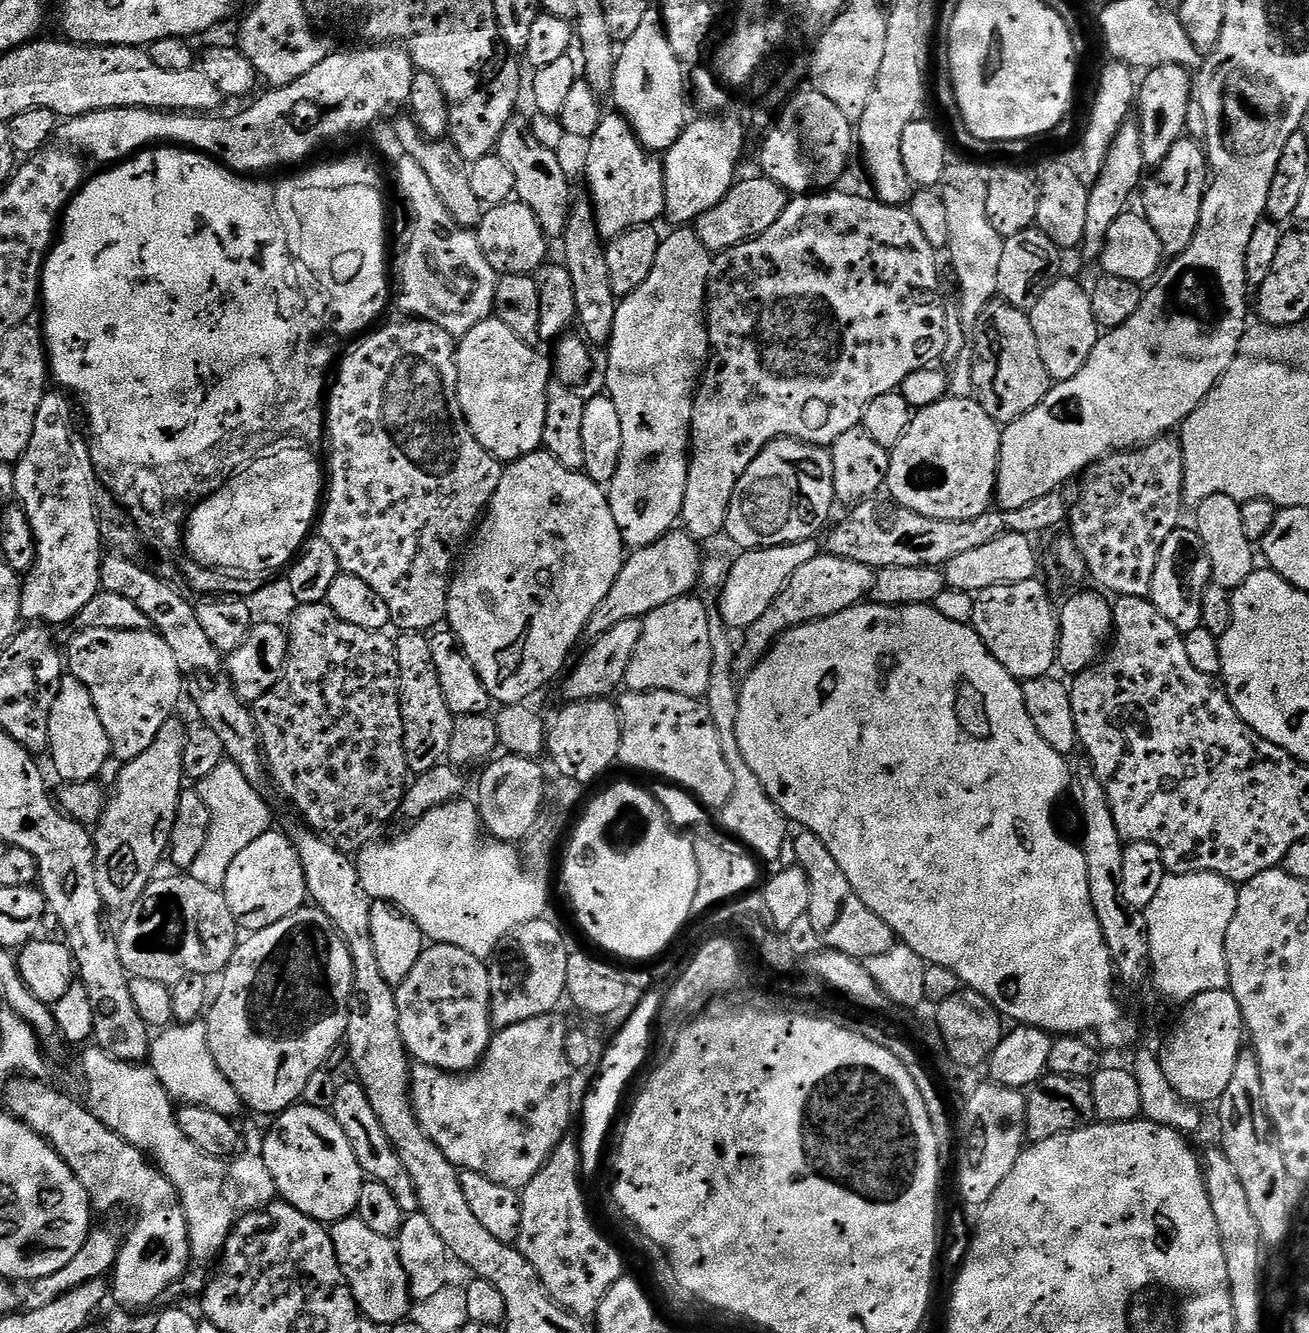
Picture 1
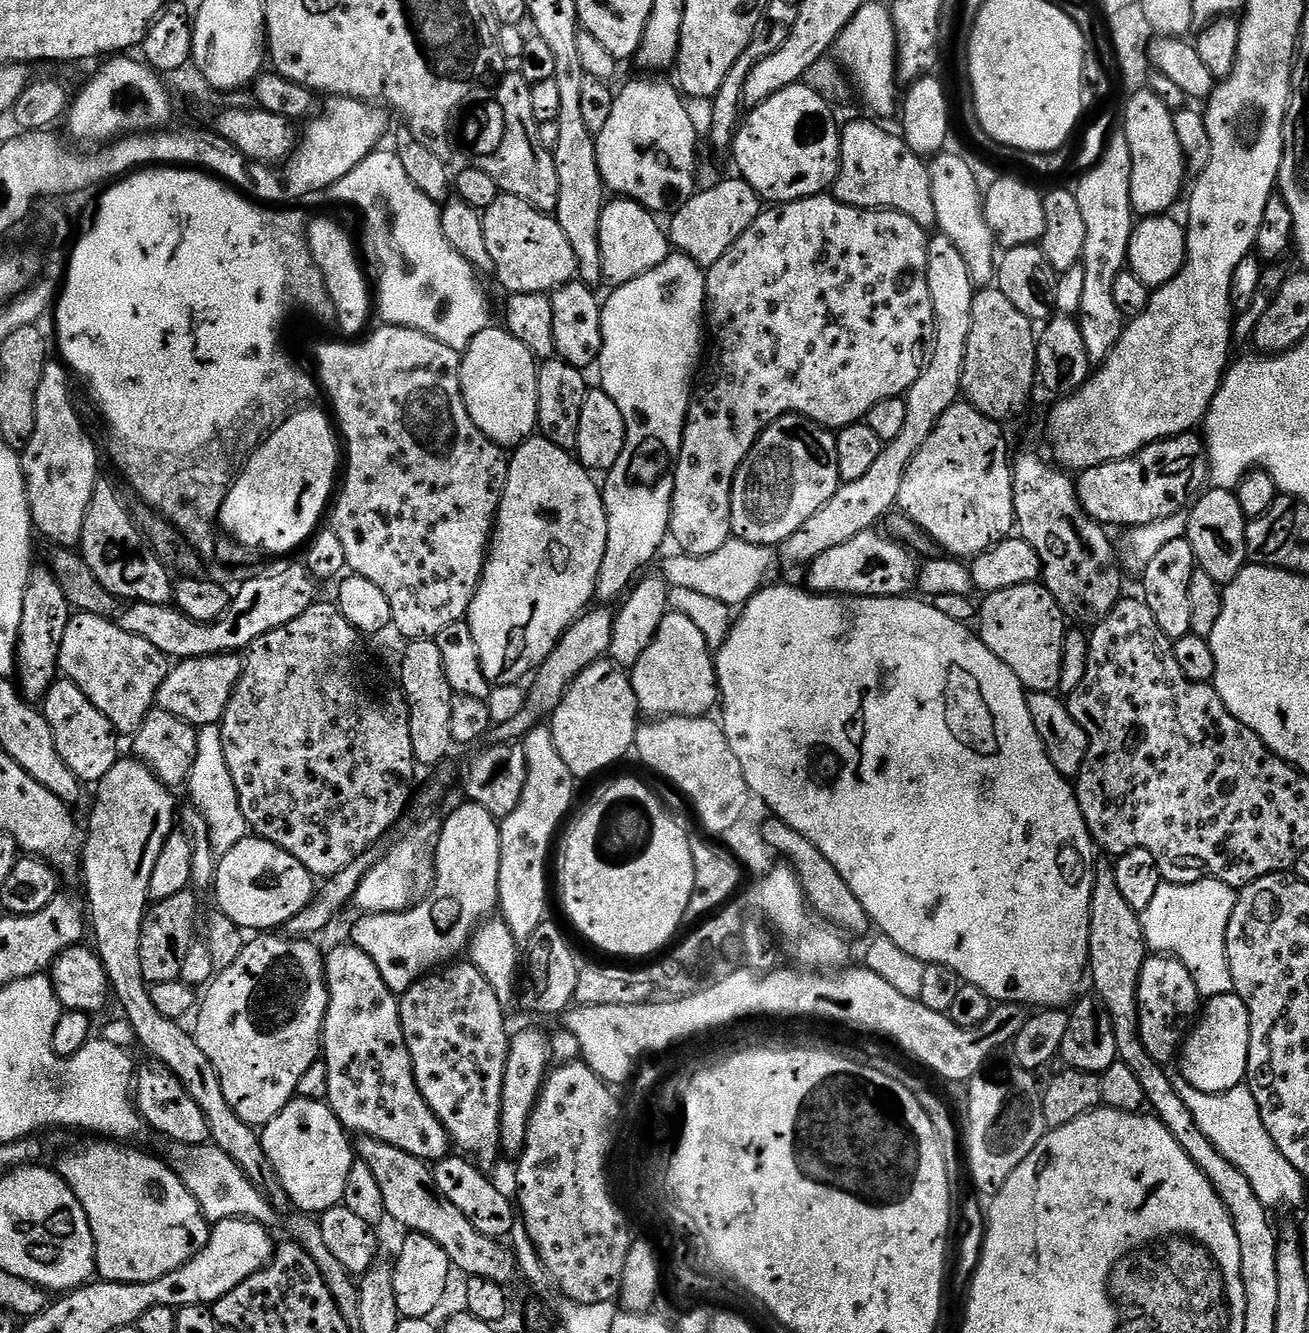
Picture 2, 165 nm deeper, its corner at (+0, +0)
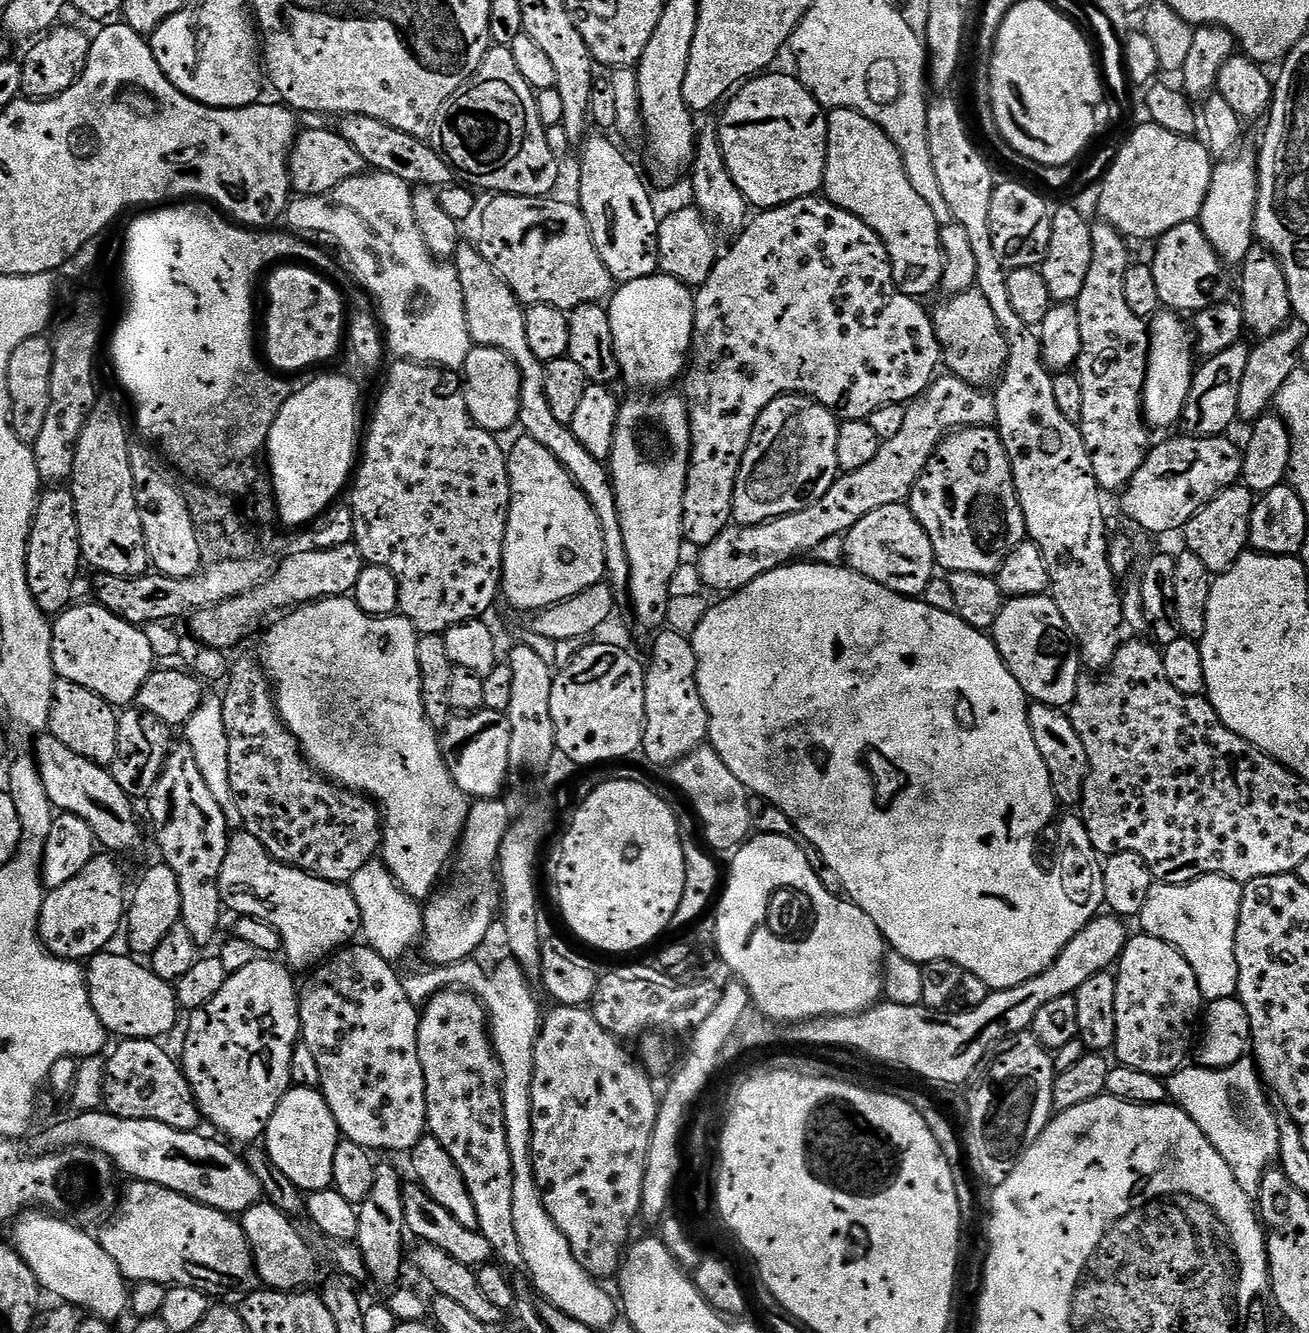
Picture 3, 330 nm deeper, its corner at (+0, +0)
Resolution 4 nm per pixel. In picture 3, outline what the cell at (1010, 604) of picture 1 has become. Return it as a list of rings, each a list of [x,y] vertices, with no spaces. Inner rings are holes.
[[[1051,595],[1013,596],[1005,599],[1004,605],[996,616],[994,626],[990,629],[990,635],[996,644],[998,654],[1004,659],[1010,674],[1014,674],[1018,686],[1022,686],[1024,695],[1029,701],[1048,704],[1052,708],[1067,709],[1072,705],[1082,675],[1080,650],[1076,646],[1076,639],[1070,626],[1066,626],[1066,618],[1062,618],[1062,610],[1058,610]]]

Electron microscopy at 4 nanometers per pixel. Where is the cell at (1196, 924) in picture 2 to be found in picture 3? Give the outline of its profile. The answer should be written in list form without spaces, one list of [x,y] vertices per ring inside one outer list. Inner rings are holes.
[[[1199,876],[1185,884],[1156,882],[1150,894],[1146,894],[1146,906],[1140,911],[1138,923],[1144,927],[1143,935],[1162,938],[1180,951],[1182,958],[1190,962],[1205,1001],[1236,996],[1236,931],[1243,893],[1243,884],[1225,876]]]

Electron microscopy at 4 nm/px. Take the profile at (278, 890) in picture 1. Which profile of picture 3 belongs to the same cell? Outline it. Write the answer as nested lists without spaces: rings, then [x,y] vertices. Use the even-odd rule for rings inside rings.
[[[243,830],[237,831],[228,841],[226,862],[222,862],[220,898],[224,901],[225,909],[233,908],[240,916],[253,916],[274,926],[280,935],[283,955],[300,960],[301,966],[307,970],[315,969],[341,948],[351,945],[355,941],[352,939],[359,937],[362,932],[358,902],[354,902],[351,887],[311,876],[309,872],[278,862],[264,849],[262,842],[258,842],[258,838]]]

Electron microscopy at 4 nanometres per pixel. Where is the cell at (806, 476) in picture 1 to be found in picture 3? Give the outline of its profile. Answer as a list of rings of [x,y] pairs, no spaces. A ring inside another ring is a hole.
[[[780,396],[758,418],[752,431],[750,446],[746,446],[746,454],[742,458],[742,466],[738,470],[738,478],[734,486],[734,502],[732,503],[732,520],[737,524],[761,524],[786,514],[794,514],[798,510],[806,510],[806,506],[814,506],[836,477],[841,475],[838,466],[838,418],[829,408],[823,406],[809,396]]]

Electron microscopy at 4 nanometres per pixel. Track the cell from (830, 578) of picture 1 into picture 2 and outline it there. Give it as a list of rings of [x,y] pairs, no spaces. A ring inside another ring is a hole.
[[[878,531],[855,534],[849,541],[818,554],[806,568],[807,591],[821,596],[902,596],[911,593],[918,575],[917,557],[903,544]]]

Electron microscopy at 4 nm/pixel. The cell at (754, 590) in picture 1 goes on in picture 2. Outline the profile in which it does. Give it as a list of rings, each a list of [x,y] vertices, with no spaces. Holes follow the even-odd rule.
[[[942,234],[933,235],[928,241],[926,270],[922,275],[928,283],[930,298],[934,302],[936,344],[932,348],[932,356],[928,359],[927,366],[922,370],[918,382],[914,382],[914,386],[910,386],[904,396],[904,401],[906,402],[904,429],[899,432],[898,438],[885,443],[882,454],[878,454],[878,459],[874,462],[874,466],[863,478],[854,478],[854,482],[841,483],[840,489],[834,494],[830,502],[826,506],[822,506],[822,510],[818,510],[809,521],[804,522],[790,538],[784,540],[782,551],[784,551],[785,558],[792,562],[809,564],[818,554],[825,553],[826,550],[838,546],[839,543],[849,541],[850,538],[854,538],[855,534],[873,529],[880,518],[882,520],[886,515],[889,515],[897,505],[898,490],[902,488],[902,478],[906,474],[914,454],[918,454],[918,450],[924,445],[926,438],[930,438],[930,434],[934,430],[934,426],[938,426],[942,414],[946,414],[946,410],[950,410],[950,406],[954,406],[961,399],[966,342],[970,338],[970,322],[974,314],[974,298],[978,288],[977,285],[972,283],[970,270],[967,269],[966,262],[962,259],[962,254],[954,247],[954,242],[950,242],[950,238],[946,238]]]

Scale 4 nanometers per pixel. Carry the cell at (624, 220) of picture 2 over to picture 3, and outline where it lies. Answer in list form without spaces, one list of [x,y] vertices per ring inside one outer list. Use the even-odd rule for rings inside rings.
[[[596,134],[589,135],[587,139],[583,141],[582,147],[584,147],[584,153],[580,156],[580,200],[578,199],[578,207],[583,212],[586,222],[590,226],[590,234],[594,238],[594,246],[598,250],[598,258],[602,258],[602,262],[606,266],[606,270],[612,275],[613,281],[617,285],[629,284],[634,282],[638,278],[646,278],[647,276],[657,275],[660,259],[658,258],[658,230],[660,229],[660,220],[658,215],[656,216],[656,208],[652,205],[652,196],[648,193],[648,188],[644,185],[642,177],[636,173],[636,168],[627,160],[626,157],[620,153],[620,148],[612,140],[607,140],[607,135]]]

